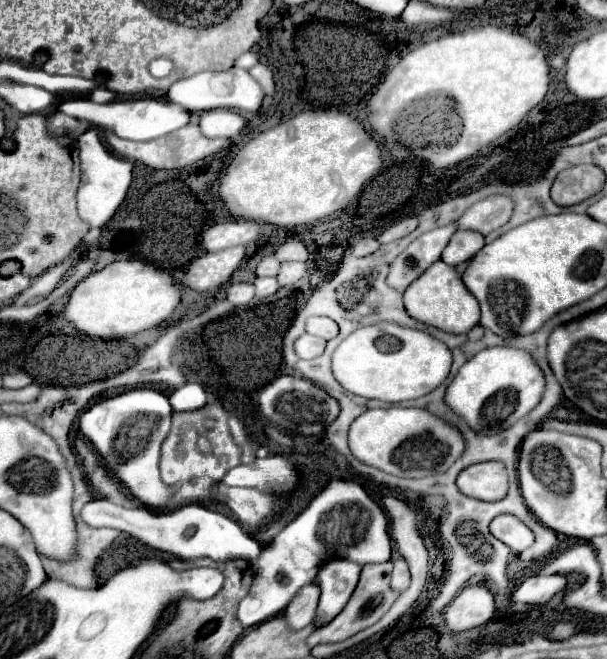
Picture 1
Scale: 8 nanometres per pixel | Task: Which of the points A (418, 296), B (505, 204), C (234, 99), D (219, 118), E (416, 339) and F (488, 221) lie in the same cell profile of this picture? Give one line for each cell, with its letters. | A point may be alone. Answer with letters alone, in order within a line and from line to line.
A
B F
C
D
E

